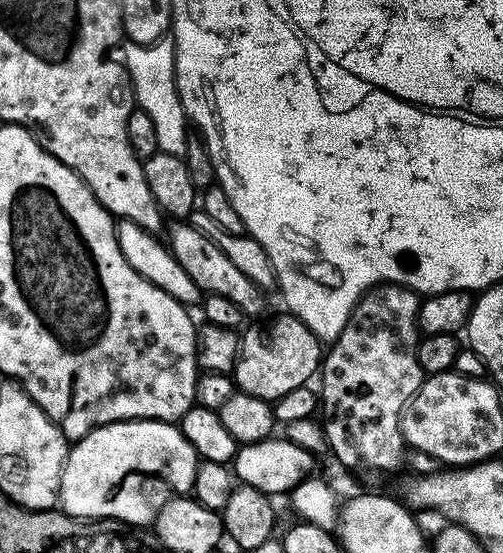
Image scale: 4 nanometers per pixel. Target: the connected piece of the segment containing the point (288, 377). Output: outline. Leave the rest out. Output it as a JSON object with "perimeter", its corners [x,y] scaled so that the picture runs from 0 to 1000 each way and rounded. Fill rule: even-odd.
{"perimeter":[[[563,568],[531,595],[509,588],[493,593],[487,602],[483,597],[475,622],[475,653],[465,665],[465,689],[479,709],[539,729],[551,727],[575,707],[606,698],[616,689],[612,685],[630,676],[640,655],[640,624],[626,604],[584,568]]]}

